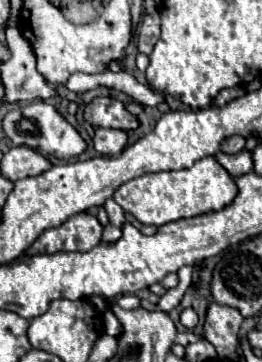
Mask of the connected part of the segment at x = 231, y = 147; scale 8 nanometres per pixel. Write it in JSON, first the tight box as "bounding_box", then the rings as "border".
{"bounding_box":[220,135,246,155],"border":[[[234,135],[234,137],[224,139],[224,143],[220,145],[220,149],[224,153],[228,153],[228,155],[238,155],[244,149],[244,145],[246,145],[246,139],[240,137],[240,135]]]}

